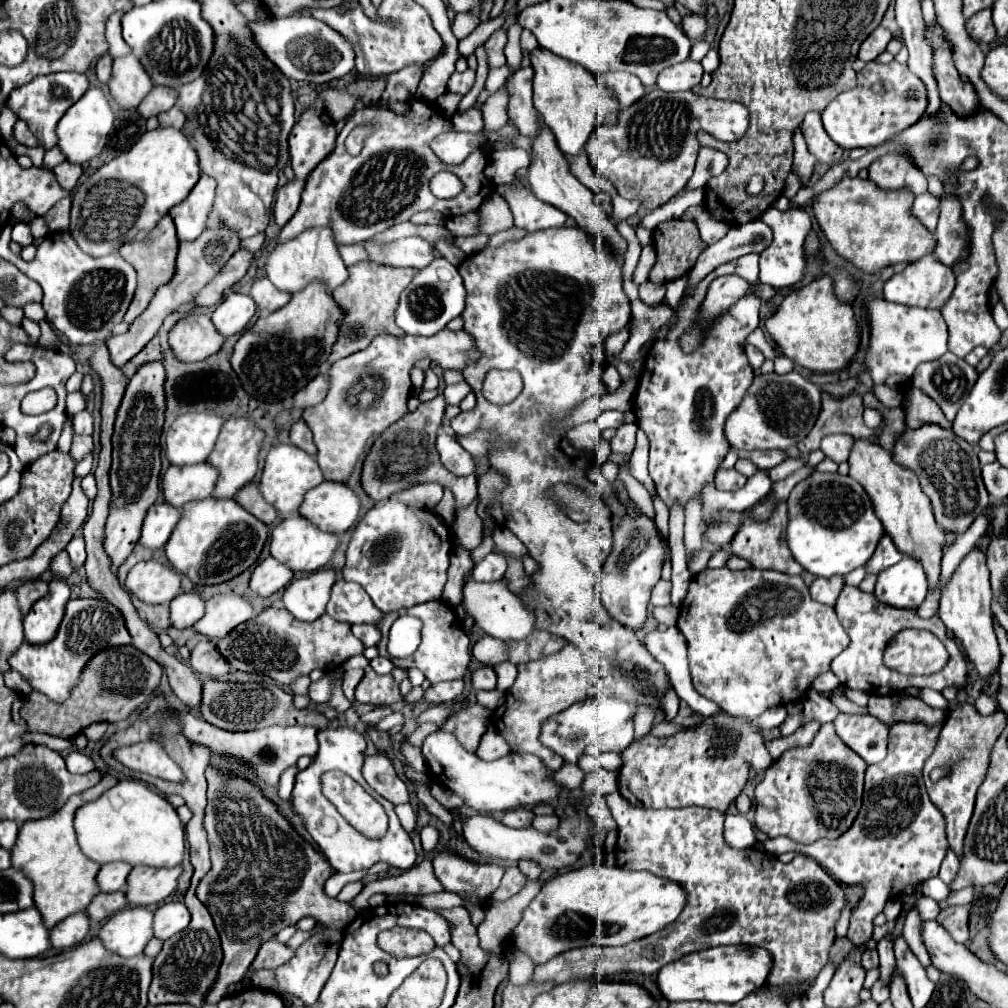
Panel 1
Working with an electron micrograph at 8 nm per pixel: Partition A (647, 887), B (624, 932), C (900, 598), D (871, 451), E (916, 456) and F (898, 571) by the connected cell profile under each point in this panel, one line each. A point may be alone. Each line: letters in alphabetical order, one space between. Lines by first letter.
A B
C F
D
E

